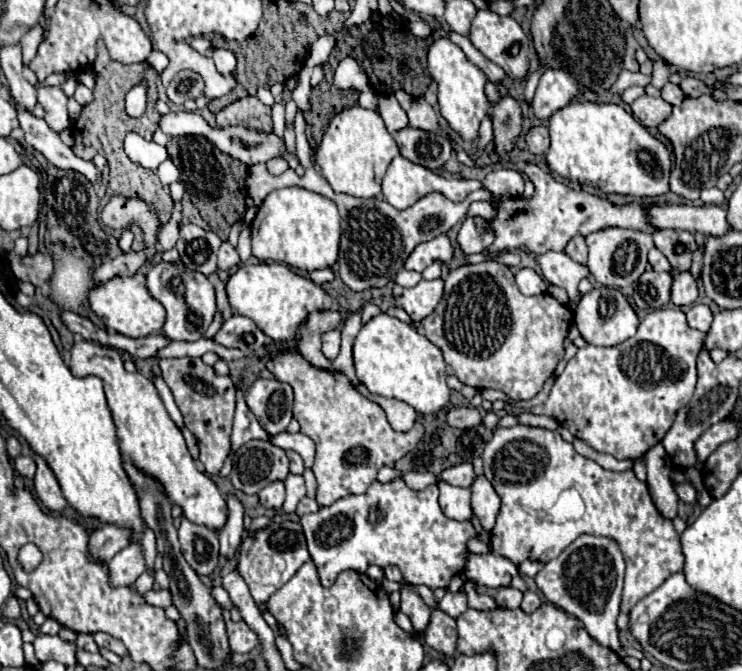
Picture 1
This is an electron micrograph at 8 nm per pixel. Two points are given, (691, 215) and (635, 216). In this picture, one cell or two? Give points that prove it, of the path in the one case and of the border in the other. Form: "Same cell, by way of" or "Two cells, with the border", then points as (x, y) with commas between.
Two cells, with the border (647, 207), (646, 214), (649, 218), (649, 223), (655, 229)

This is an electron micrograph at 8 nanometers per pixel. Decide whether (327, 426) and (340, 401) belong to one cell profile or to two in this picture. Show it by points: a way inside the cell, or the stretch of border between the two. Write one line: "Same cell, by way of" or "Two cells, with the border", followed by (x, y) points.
Same cell, by way of (343, 418)

